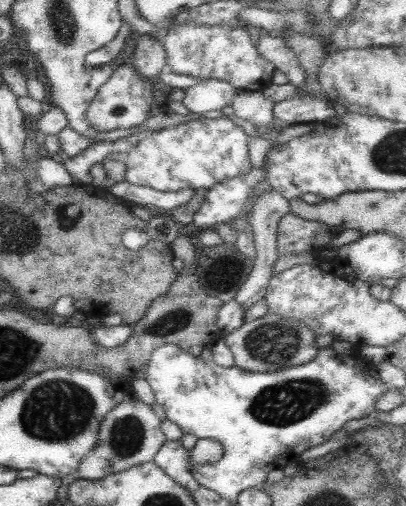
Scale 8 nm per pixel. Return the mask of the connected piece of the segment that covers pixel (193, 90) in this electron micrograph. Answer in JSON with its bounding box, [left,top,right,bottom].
[182,80,239,115]

